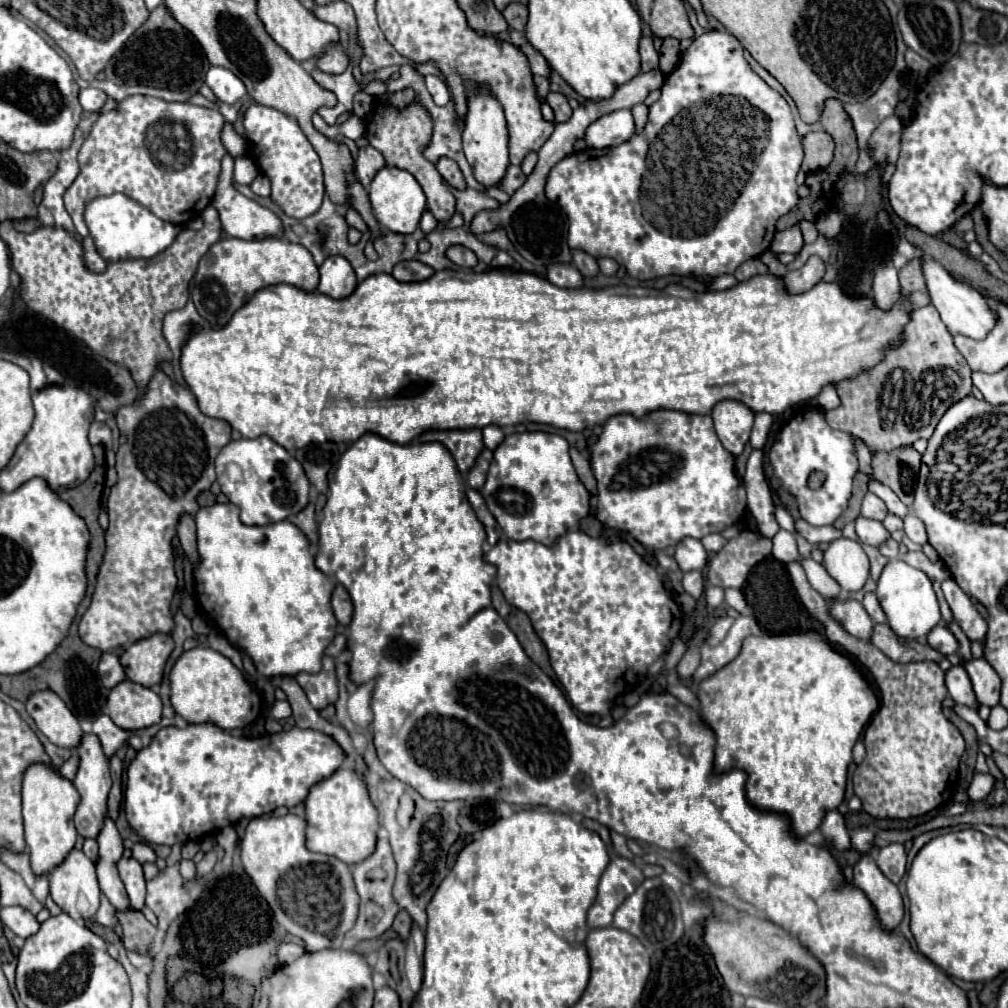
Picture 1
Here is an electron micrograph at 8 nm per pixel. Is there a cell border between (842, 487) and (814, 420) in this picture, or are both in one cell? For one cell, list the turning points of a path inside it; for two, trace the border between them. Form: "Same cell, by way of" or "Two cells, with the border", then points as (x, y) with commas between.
Same cell, by way of (840, 465), (817, 437)

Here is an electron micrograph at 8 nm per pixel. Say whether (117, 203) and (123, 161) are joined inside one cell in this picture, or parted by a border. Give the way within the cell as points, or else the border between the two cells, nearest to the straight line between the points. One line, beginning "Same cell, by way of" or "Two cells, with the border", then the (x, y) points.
Two cells, with the border (85, 226), (84, 210), (86, 204), (94, 198), (110, 196), (110, 194), (115, 193), (127, 194), (156, 214)

